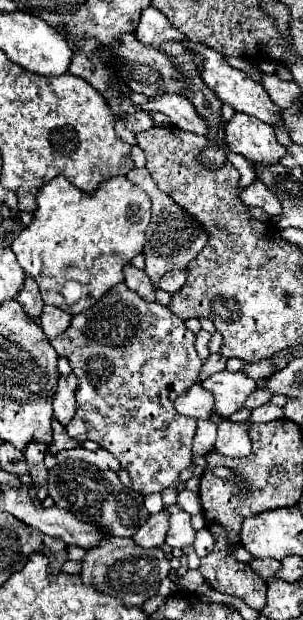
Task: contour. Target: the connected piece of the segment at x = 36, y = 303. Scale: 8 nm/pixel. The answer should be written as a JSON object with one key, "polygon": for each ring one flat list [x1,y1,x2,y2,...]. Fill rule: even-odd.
{"polygon":[[28,276,24,280,24,286,20,288,18,296,16,296,16,302,20,302,22,310,32,316,32,318,40,318,40,312,44,308,44,302,40,298,40,292,38,292,38,286,36,286,36,280,32,276]]}

